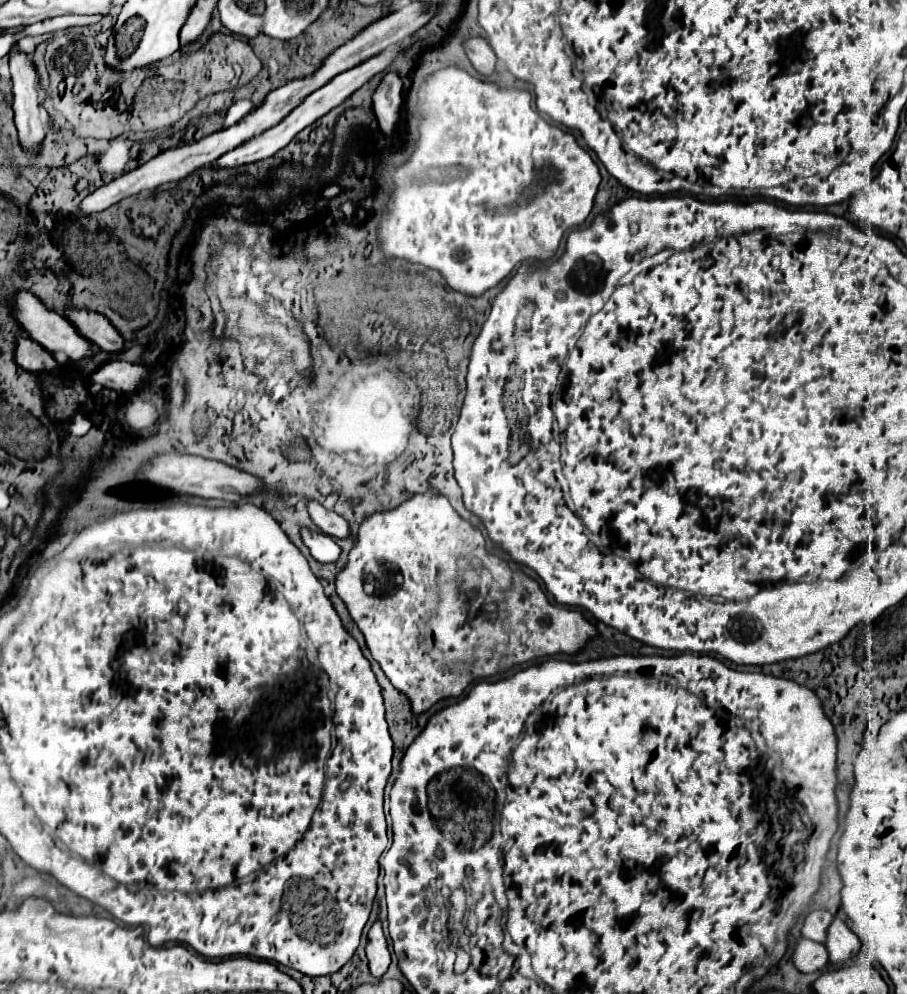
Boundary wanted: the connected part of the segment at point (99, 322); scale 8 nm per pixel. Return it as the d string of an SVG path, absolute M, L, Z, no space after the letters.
M67 310L65 316L77 326L77 330L87 340L97 344L101 350L111 352L111 354L125 350L125 340L111 326L111 322L107 318L103 318L101 314L95 314L89 310Z

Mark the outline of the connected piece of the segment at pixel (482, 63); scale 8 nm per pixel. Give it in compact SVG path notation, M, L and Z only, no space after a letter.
M471 38L465 42L467 56L473 68L483 76L493 76L497 72L497 56L493 54L491 46L481 38Z

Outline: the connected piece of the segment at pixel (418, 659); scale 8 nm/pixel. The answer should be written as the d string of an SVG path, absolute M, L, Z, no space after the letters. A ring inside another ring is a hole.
M435 490L409 498L397 510L377 512L371 518L367 518L357 532L357 542L349 554L349 562L345 570L337 574L335 584L337 594L343 598L351 618L363 632L373 658L379 662L381 670L391 680L391 684L411 700L413 712L417 714L429 710L439 700L459 698L477 674L479 678L491 676L501 670L507 670L513 664L529 662L537 656L577 652L589 640L589 636L597 634L595 626L589 624L579 612L549 604L543 590L537 588L537 582L529 580L521 572L513 572L505 560L491 556L485 550L485 540L481 532L475 530L463 518L459 518L449 500L437 494ZM486 604L495 606L494 614L483 609ZM475 616L481 622L495 624L495 630L487 630L481 626L481 658L489 658L489 648L495 642L507 640L501 632L501 621L503 631L509 635L508 645L496 645L495 660L487 660L483 666L479 666L479 672L473 664L447 670L446 660L451 664L471 660L473 646L479 644L479 630L473 622Z

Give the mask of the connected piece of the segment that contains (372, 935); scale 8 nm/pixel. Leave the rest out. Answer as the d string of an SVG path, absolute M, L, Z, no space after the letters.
M375 922L369 930L367 958L369 958L369 970L375 978L381 978L391 964L391 954L389 954L389 948L387 948L387 940L385 940L381 922Z

